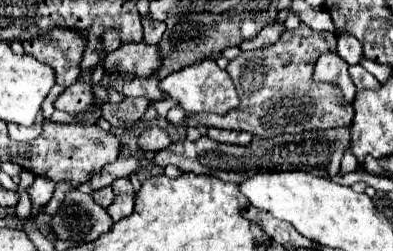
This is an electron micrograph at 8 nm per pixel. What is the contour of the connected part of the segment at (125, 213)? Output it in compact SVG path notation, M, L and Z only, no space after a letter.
M118 195L112 205L108 207L108 215L114 219L114 221L120 221L124 217L130 217L132 215L132 209L134 209L134 199L130 195Z

